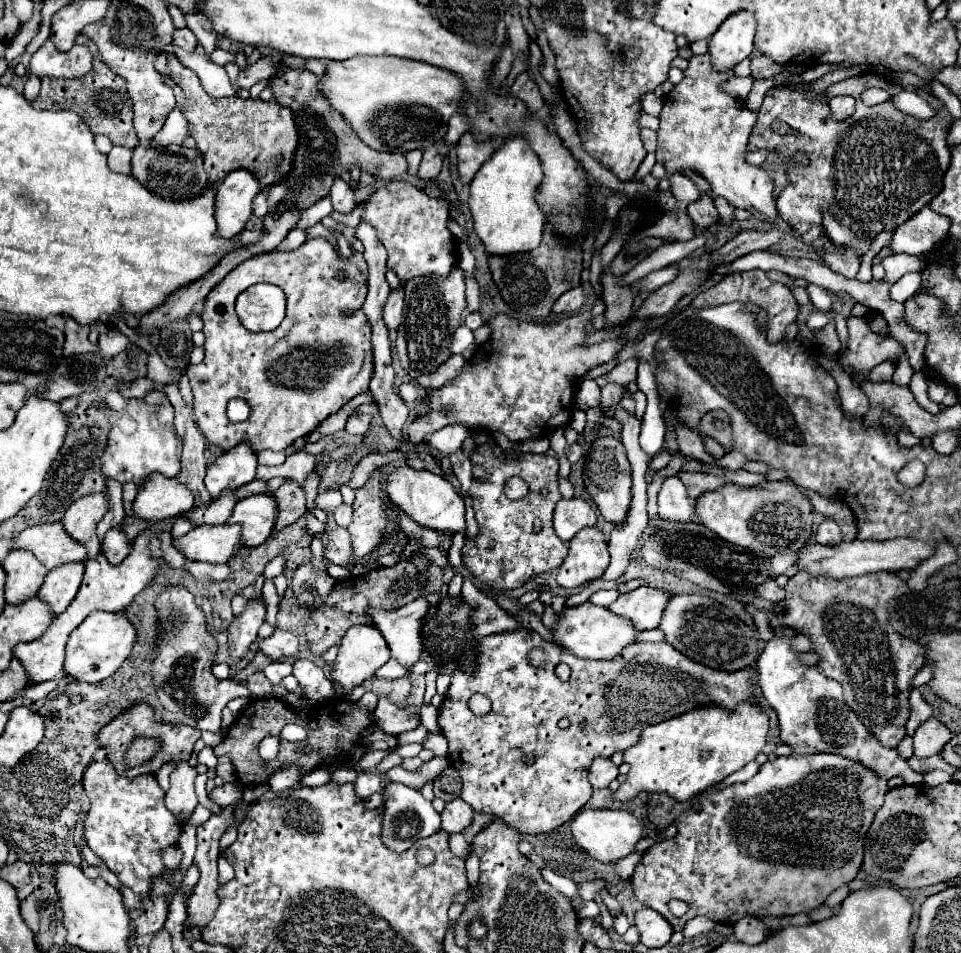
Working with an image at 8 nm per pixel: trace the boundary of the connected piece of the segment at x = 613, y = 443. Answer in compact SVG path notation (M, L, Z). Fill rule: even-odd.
M599 436L593 440L591 450L585 454L583 482L587 486L587 492L591 494L591 500L597 504L601 516L611 524L621 526L627 520L631 506L631 466L619 438Z

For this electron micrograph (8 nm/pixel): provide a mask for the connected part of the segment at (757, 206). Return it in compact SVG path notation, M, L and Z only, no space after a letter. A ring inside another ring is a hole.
M709 52L701 54L701 56L693 56L689 60L689 68L685 70L685 78L679 84L675 84L673 90L665 96L665 106L659 116L661 126L657 130L657 136L659 136L659 144L657 144L657 152L655 152L657 162L661 162L669 174L685 172L685 170L695 172L711 184L713 194L725 198L731 206L757 212L753 216L759 220L773 220L777 214L775 198L773 198L773 178L767 168L751 166L745 162L747 140L749 140L751 128L757 122L757 114L747 110L741 100L733 98L731 94L727 94L721 88L721 84L725 84L731 76L735 76L733 70L727 70L727 72L715 70L715 66L711 64Z

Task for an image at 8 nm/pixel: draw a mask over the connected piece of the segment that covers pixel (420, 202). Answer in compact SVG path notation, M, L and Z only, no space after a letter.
M401 180L387 182L379 190L375 190L365 204L363 220L377 228L377 236L389 254L387 266L393 268L403 282L401 288L405 288L405 284L415 276L447 278L459 262L457 240L447 228L447 212L449 206L445 200L429 198L421 188Z

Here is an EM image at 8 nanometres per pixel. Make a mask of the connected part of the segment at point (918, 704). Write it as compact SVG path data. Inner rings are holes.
M919 688L911 690L909 702L911 702L911 716L909 716L905 728L907 728L907 734L913 734L915 728L933 714L933 706L929 702L925 702L925 698L923 698L923 694L921 694Z

